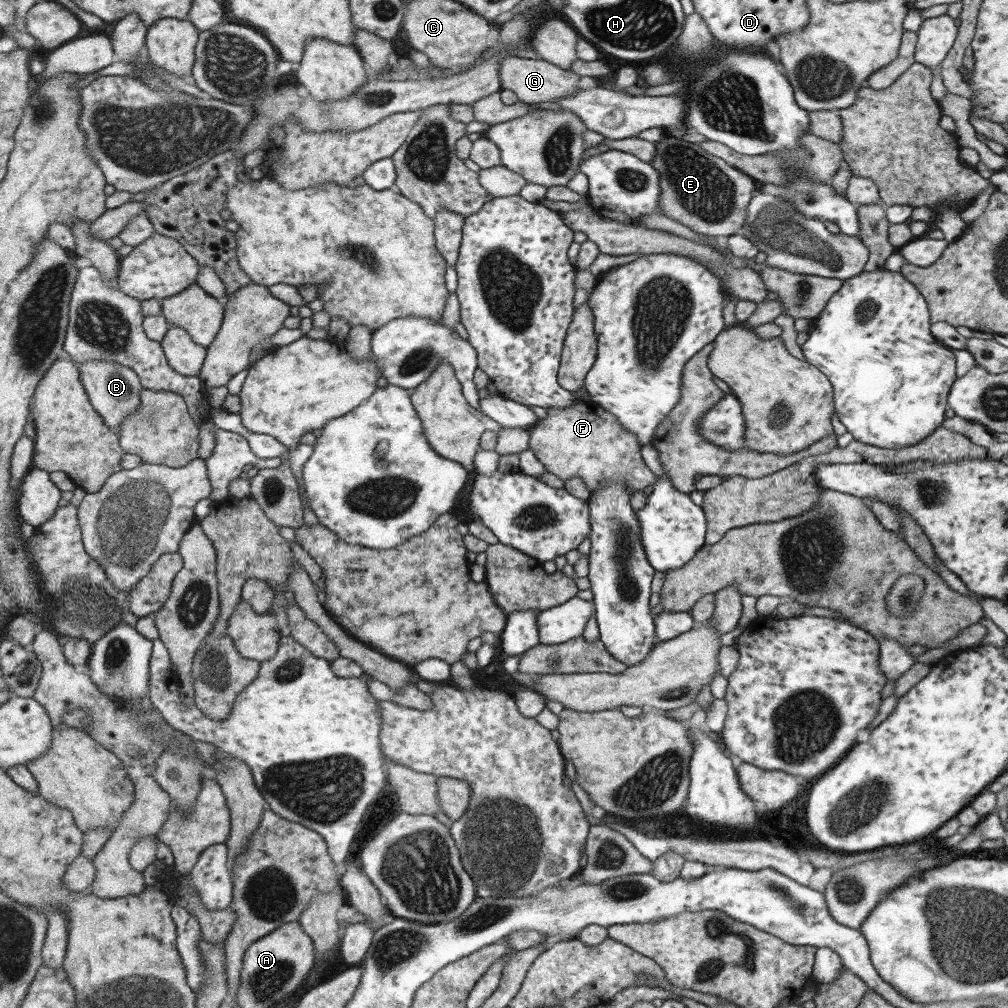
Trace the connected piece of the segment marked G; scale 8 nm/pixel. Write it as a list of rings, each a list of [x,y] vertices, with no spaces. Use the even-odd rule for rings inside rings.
[[[505,57],[499,59],[499,83],[500,88],[512,90],[519,101],[528,104],[537,104],[539,102],[558,102],[559,99],[570,97],[578,88],[577,82],[579,75],[569,71],[554,67],[553,64],[547,64],[542,60]]]

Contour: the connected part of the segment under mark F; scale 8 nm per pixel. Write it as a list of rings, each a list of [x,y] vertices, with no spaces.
[[[582,400],[573,403],[567,408],[548,408],[547,416],[540,418],[528,431],[528,450],[544,466],[544,470],[557,476],[560,480],[569,478],[579,478],[589,494],[599,491],[607,483],[621,483],[625,485],[631,494],[642,491],[647,486],[653,486],[657,482],[657,477],[653,475],[641,460],[639,450],[642,446],[637,444],[637,438],[631,432],[621,428],[621,424],[615,417],[605,412],[598,404],[584,402]]]

